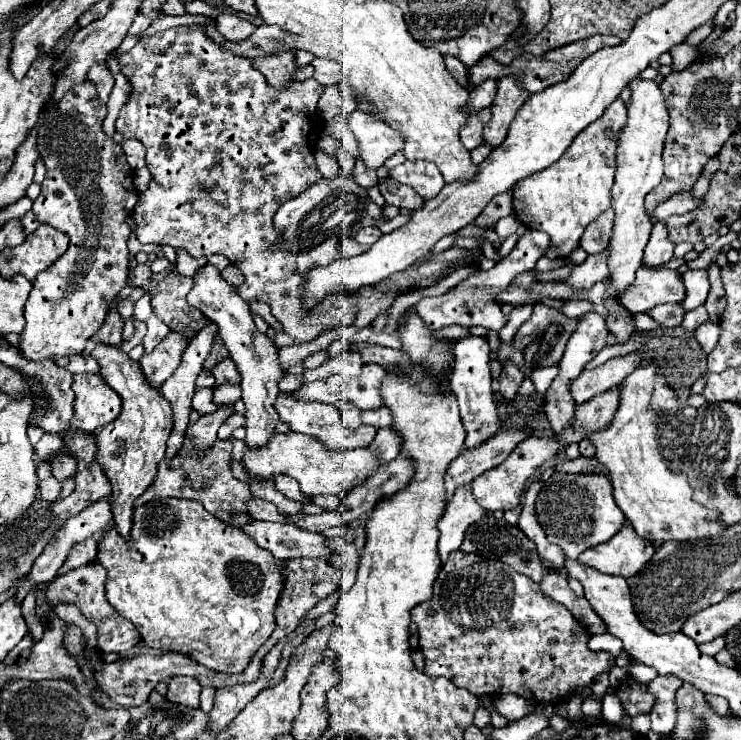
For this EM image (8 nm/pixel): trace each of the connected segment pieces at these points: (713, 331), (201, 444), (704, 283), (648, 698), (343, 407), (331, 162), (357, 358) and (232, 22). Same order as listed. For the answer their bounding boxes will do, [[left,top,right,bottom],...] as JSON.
[[693,321,719,353],[187,405,233,449],[683,271,709,311],[615,675,657,717],[335,401,361,429],[314,149,340,179],[303,351,363,383],[217,13,257,41]]

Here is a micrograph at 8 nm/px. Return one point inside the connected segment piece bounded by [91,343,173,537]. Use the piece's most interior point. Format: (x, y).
(130, 447)

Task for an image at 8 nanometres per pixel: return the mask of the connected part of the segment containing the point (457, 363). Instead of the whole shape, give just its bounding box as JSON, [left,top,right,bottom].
[451,335,499,447]

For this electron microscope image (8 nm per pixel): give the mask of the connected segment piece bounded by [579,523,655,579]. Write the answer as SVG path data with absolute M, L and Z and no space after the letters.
M625 523L621 531L607 543L581 553L581 563L609 575L621 575L625 579L635 577L639 569L653 557L655 545L635 535L635 529Z

